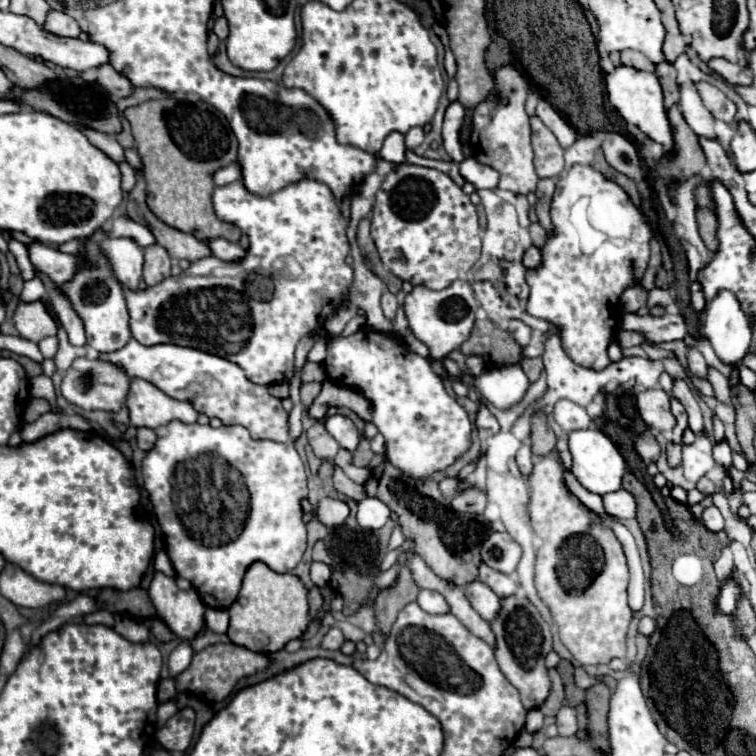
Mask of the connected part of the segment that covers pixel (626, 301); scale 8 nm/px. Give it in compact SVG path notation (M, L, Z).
M636 284L634 288L628 288L620 296L620 302L622 302L624 312L638 312L640 308L646 308L648 306L646 300L648 300L648 292L640 284Z

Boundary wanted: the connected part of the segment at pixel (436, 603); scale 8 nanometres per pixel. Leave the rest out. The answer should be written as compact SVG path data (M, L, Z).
M420 590L418 606L428 614L448 614L450 612L450 606L444 600L444 596L432 590Z

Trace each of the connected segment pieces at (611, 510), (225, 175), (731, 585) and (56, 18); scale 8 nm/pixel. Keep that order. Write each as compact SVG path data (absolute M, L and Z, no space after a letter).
M616 490L610 492L604 498L604 508L610 516L622 520L622 518L636 518L636 502L630 492L626 490Z
M232 162L232 164L228 164L226 168L222 168L222 170L218 170L218 172L214 174L214 182L216 182L218 186L222 186L222 184L230 184L230 182L238 180L240 176L242 176L240 164L238 164L238 162Z
M730 578L730 580L720 588L720 596L718 596L718 610L720 610L720 612L724 612L724 614L734 614L738 598L740 598L740 586Z
M52 10L50 16L46 18L44 30L50 34L56 34L56 36L66 36L66 38L78 38L82 32L74 18L66 16L64 12L56 12L56 10Z

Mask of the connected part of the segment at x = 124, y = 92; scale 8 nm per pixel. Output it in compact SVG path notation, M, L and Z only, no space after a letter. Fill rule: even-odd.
M102 64L102 68L96 68L96 72L98 72L98 78L96 78L98 84L104 86L114 100L126 98L132 94L132 90L134 90L132 82L126 76L122 76L120 72L116 72L110 64Z

